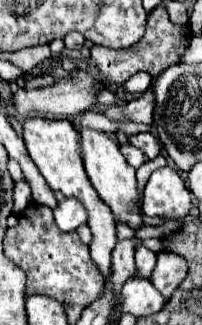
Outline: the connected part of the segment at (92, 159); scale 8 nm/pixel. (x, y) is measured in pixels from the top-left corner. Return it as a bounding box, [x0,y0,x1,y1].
[80,129,144,231]

